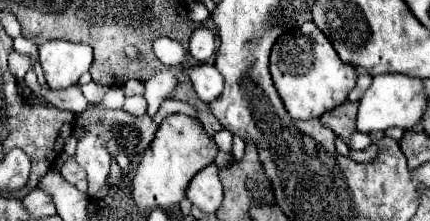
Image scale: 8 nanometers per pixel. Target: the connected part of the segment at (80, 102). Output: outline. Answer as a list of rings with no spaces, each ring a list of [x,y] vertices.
[[[31,67],[25,75],[25,85],[39,97],[43,97],[47,103],[59,107],[59,109],[65,109],[65,111],[71,111],[75,115],[81,115],[87,107],[89,107],[89,101],[83,97],[81,89],[77,85],[73,87],[67,87],[67,89],[59,89],[59,91],[53,91],[53,89],[43,89],[39,87],[37,83],[37,75],[35,75],[35,69]]]

